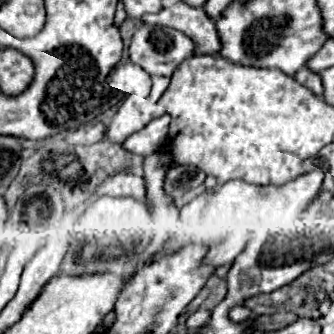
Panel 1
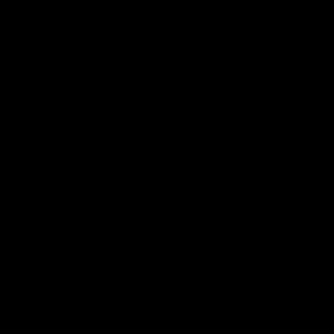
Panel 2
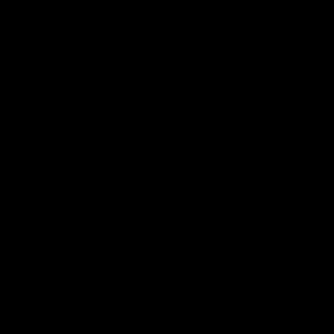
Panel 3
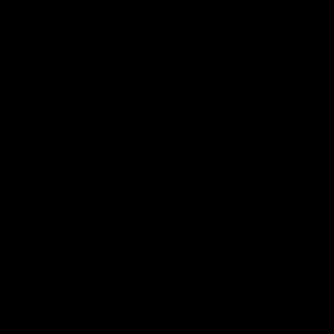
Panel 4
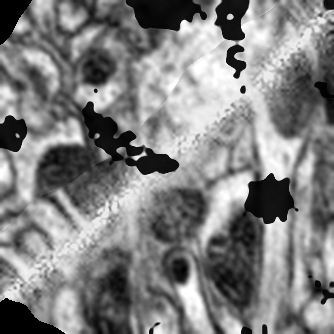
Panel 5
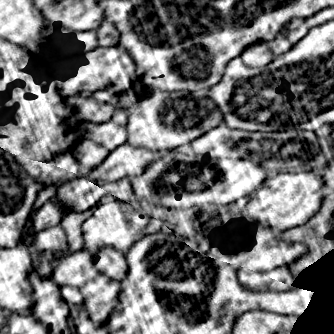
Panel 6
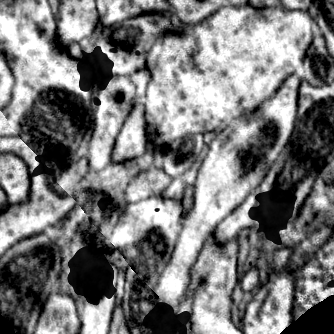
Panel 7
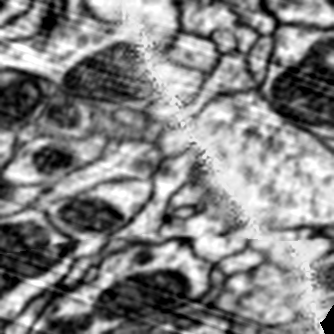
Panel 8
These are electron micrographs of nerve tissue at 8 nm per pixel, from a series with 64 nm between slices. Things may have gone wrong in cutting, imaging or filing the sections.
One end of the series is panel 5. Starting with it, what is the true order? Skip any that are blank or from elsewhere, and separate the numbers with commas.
5, 7, 1, 8, 6

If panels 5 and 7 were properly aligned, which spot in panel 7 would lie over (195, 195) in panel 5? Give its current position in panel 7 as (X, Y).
(120, 205)

